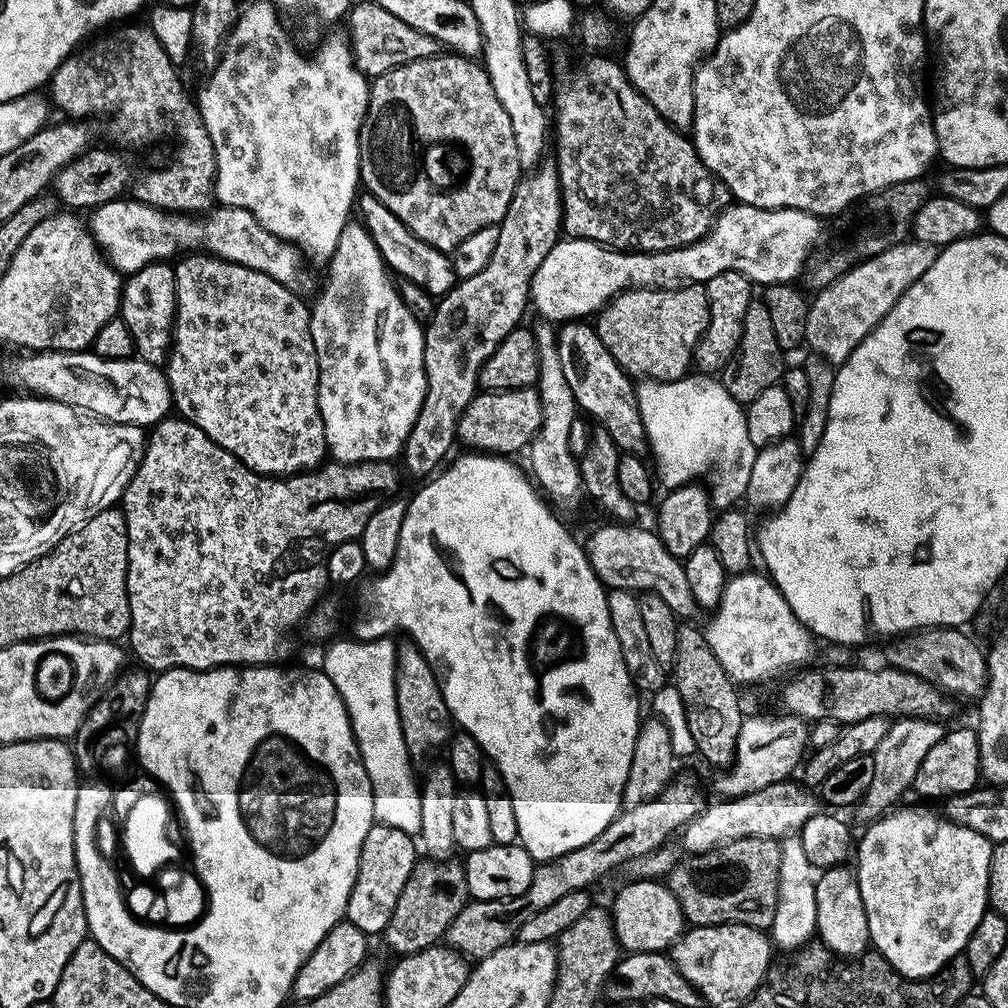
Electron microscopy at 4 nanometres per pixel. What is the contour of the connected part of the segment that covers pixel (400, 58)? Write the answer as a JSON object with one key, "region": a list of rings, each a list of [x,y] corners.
{"region":[[[374,2],[368,4],[353,3],[347,17],[346,35],[352,46],[352,57],[356,60],[356,68],[369,78],[386,74],[391,68],[402,66],[406,62],[414,62],[422,58],[430,58],[441,51],[441,44],[430,34],[422,34],[422,30],[414,30],[414,26],[406,26],[402,18],[394,18],[382,6]]]}

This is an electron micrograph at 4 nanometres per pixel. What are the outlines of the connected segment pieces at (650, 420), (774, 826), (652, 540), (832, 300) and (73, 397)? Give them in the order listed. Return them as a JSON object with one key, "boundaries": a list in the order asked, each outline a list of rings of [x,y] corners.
{"boundaries":[[[[690,374],[682,379],[669,381],[646,378],[637,385],[636,399],[639,402],[639,413],[642,414],[645,439],[657,464],[654,472],[663,489],[680,488],[704,478],[700,476],[712,473],[712,484],[710,483],[708,489],[715,511],[733,508],[745,499],[750,484],[751,467],[754,466],[759,449],[754,446],[747,433],[745,407],[726,390],[723,381],[708,374]]],[[[791,779],[783,780],[777,784],[766,786],[762,790],[754,790],[754,794],[745,796],[734,796],[731,798],[717,799],[717,804],[709,803],[704,811],[699,812],[686,827],[679,833],[678,841],[685,848],[685,853],[700,856],[708,852],[711,848],[717,848],[723,844],[734,842],[738,838],[770,838],[779,841],[792,833],[799,833],[800,827],[810,818],[814,818],[818,813],[818,796],[815,791],[809,790],[803,783],[792,784]]],[[[607,522],[596,528],[586,540],[588,561],[594,574],[608,588],[627,588],[637,594],[641,592],[657,592],[674,610],[678,618],[692,618],[698,611],[696,595],[690,590],[690,582],[686,582],[686,570],[681,557],[670,554],[651,527],[632,528],[628,522]]],[[[909,238],[903,244],[891,244],[886,250],[869,255],[868,260],[853,263],[830,286],[819,289],[811,297],[806,318],[806,344],[829,364],[839,366],[854,354],[854,350],[894,310],[894,302],[934,266],[938,249],[926,242]]],[[[91,350],[83,352],[37,352],[21,356],[24,356],[21,360],[12,360],[4,368],[5,382],[13,384],[16,390],[23,389],[25,393],[46,400],[57,400],[63,404],[69,404],[71,408],[79,408],[81,413],[108,420],[112,424],[155,426],[173,411],[172,391],[168,385],[167,375],[157,365],[145,360],[139,358],[103,360],[100,356],[95,356]]]]}

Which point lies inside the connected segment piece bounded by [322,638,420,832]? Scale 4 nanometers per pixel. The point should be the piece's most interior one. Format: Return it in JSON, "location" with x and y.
{"location":[363,673]}

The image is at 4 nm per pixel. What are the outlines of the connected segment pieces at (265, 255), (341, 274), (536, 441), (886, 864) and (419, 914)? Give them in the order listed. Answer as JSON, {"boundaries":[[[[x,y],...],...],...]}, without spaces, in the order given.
{"boundaries":[[[[121,198],[100,205],[91,216],[92,237],[108,263],[121,274],[131,274],[147,264],[168,262],[185,254],[207,254],[258,270],[293,290],[300,290],[308,280],[304,273],[306,260],[300,249],[291,240],[270,234],[250,210],[216,206],[203,214],[181,214],[164,212],[135,198]]],[[[350,222],[344,227],[342,238],[338,238],[338,246],[326,268],[328,281],[316,305],[313,303],[310,308],[310,334],[318,354],[318,410],[322,414],[328,452],[333,461],[342,464],[361,464],[367,460],[395,461],[403,453],[404,443],[414,426],[414,418],[418,418],[418,410],[422,410],[428,389],[424,328],[400,297],[397,281],[385,264],[376,240],[363,223]]],[[[540,322],[540,325],[535,325],[534,331],[540,359],[540,373],[535,387],[542,402],[542,426],[527,449],[526,457],[532,463],[531,475],[543,493],[554,504],[556,502],[564,508],[576,508],[580,499],[584,500],[586,496],[580,461],[570,450],[570,426],[574,426],[578,418],[576,399],[566,382],[566,374],[562,374],[562,358],[559,357],[556,345],[557,329],[551,323]]],[[[899,808],[873,819],[864,837],[859,837],[854,848],[854,871],[862,890],[862,906],[866,906],[871,947],[907,980],[927,980],[963,953],[978,918],[989,911],[988,879],[994,844],[966,826],[945,820],[943,815],[935,816],[928,808]]],[[[449,858],[443,862],[421,859],[414,866],[410,878],[406,878],[402,894],[398,894],[398,906],[394,906],[394,914],[384,927],[382,939],[400,956],[431,948],[445,935],[455,915],[469,900],[466,874],[459,859]]]]}

